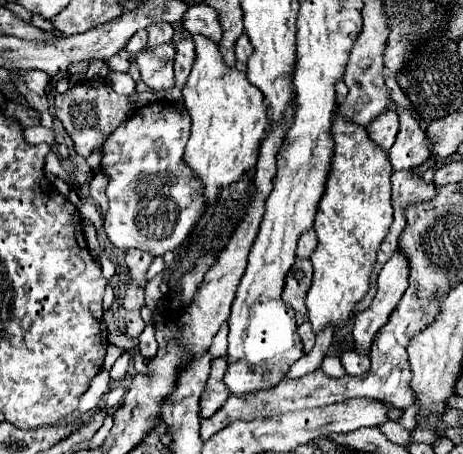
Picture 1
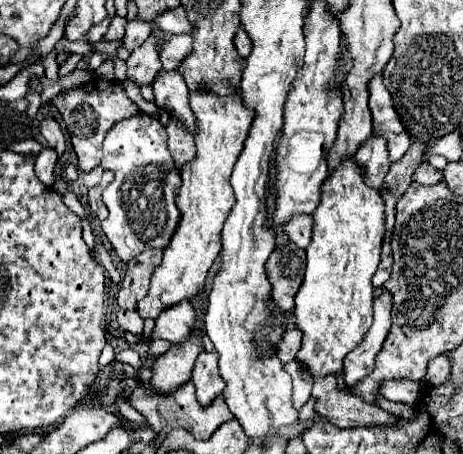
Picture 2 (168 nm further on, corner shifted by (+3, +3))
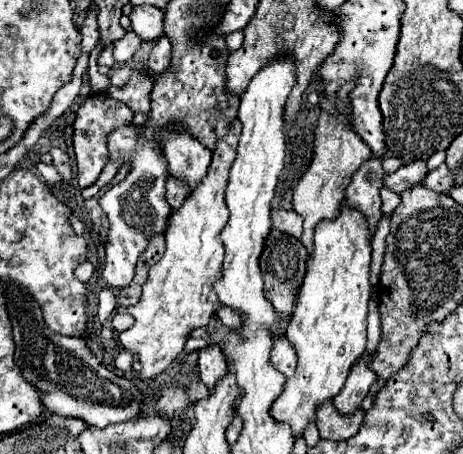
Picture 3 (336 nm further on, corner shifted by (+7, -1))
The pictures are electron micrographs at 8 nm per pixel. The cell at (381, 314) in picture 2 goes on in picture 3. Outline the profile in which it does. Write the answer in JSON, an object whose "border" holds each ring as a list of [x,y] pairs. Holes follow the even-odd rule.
{"border":[[[362,358],[348,374],[348,380],[342,388],[342,392],[334,398],[334,408],[340,414],[352,414],[356,410],[360,410],[362,400],[366,398],[370,386],[376,382],[376,376],[372,370],[368,370],[368,362],[370,358]]]}

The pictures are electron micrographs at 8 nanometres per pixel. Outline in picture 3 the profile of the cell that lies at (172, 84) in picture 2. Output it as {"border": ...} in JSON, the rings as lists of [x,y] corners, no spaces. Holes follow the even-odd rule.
{"border":[[[166,126],[162,130],[162,140],[170,176],[186,184],[190,194],[196,184],[200,184],[200,180],[206,176],[212,152],[180,126]]]}

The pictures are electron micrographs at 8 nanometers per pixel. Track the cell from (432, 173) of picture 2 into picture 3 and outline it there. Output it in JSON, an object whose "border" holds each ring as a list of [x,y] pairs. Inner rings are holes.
{"border":[[[416,160],[416,162],[412,162],[412,164],[400,166],[400,168],[398,168],[396,172],[392,172],[392,174],[384,174],[382,184],[384,184],[384,188],[400,194],[402,190],[406,190],[406,188],[410,188],[410,186],[420,184],[420,180],[426,176],[426,172],[428,172],[426,162]]]}

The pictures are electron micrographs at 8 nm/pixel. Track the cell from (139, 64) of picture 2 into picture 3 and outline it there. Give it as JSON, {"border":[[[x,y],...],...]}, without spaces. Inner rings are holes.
{"border":[[[134,70],[132,78],[124,88],[108,88],[104,94],[128,104],[128,108],[132,108],[134,114],[138,112],[146,114],[150,110],[150,88],[152,88],[152,80]]]}

